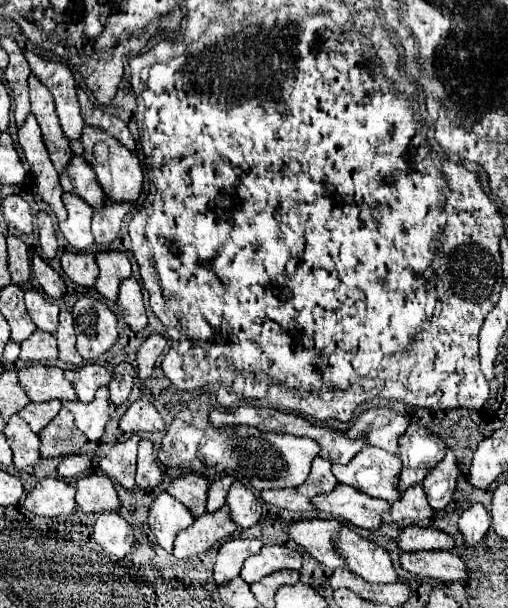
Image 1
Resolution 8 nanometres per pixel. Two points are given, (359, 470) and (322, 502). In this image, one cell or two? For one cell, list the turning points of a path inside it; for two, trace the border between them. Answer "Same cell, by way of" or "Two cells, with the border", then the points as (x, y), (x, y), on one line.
Two cells, with the border (338, 483), (354, 487), (354, 489), (370, 495), (370, 497), (385, 499), (391, 504)

